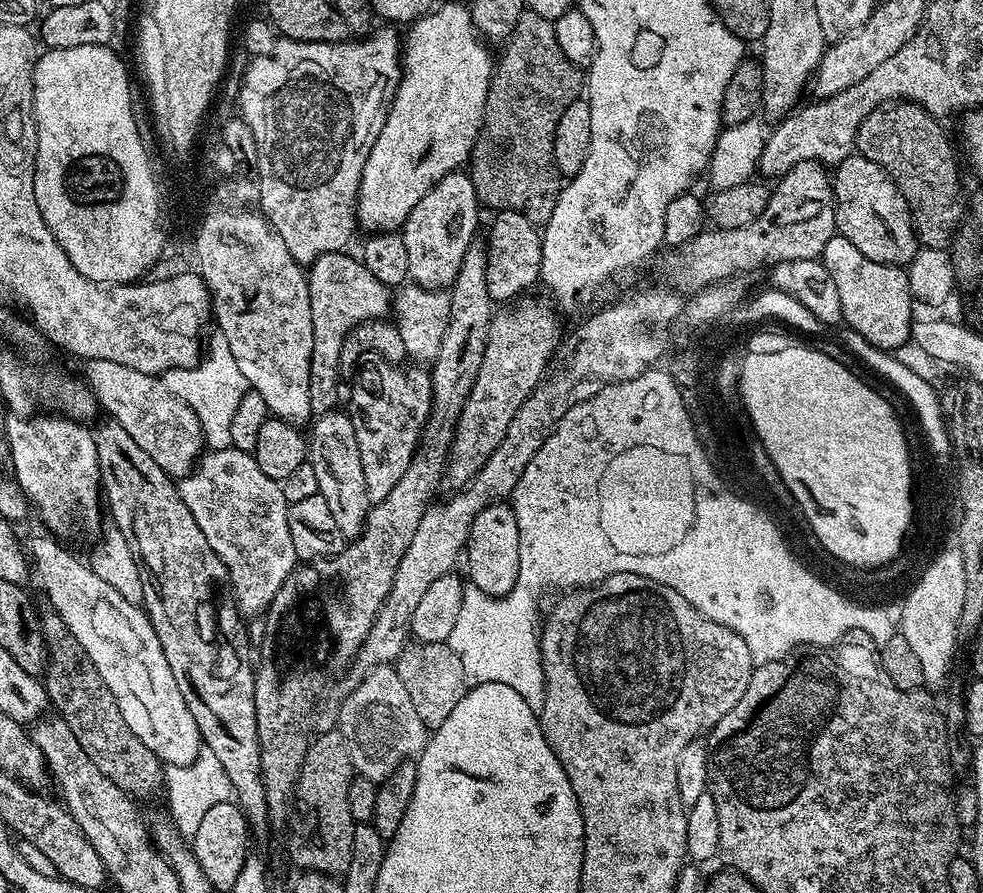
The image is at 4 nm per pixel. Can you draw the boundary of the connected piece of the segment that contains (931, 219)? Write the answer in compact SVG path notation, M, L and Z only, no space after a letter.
M886 104L882 108L875 108L862 122L862 126L856 132L855 151L870 158L870 162L878 162L878 166L882 166L886 174L890 174L902 198L906 198L908 211L912 214L912 224L916 228L917 241L926 248L947 249L966 215L966 196L960 193L960 168L956 165L956 152L940 124L943 123L918 104Z

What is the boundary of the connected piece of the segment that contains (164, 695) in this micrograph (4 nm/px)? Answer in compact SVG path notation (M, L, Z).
M43 534L44 536L36 536L32 541L26 544L26 552L30 557L30 572L40 583L45 594L48 595L48 600L53 611L62 618L62 622L66 622L66 630L70 630L70 634L74 634L74 638L78 638L78 646L82 646L82 650L90 658L90 662L94 662L94 670L98 670L98 674L102 678L102 682L106 682L106 686L110 690L110 694L114 694L114 702L118 702L118 710L122 710L122 718L126 718L126 726L130 726L130 730L138 738L140 742L148 750L161 760L161 763L169 766L176 765L184 767L192 764L199 755L203 740L194 716L186 706L186 702L182 698L182 690L178 690L178 682L174 682L174 674L170 674L170 666L166 662L166 654L162 654L162 646L158 642L158 634L154 630L154 626L148 621L147 615L137 605L132 604L126 598L122 598L122 594L118 594L118 590L114 590L114 586L110 586L108 582L102 582L102 578L98 578L98 574L87 563L80 564L80 560L72 552L67 552L62 545L59 544L57 537L52 534Z

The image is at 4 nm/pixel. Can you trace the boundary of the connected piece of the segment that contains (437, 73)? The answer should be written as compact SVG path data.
M441 3L439 8L412 21L407 32L400 85L388 108L382 134L378 134L374 146L370 146L370 158L366 158L362 182L358 186L356 223L368 234L403 229L410 210L426 198L430 189L446 178L446 174L463 169L469 163L472 147L484 126L484 107L488 83L492 80L494 56L488 53L489 45L472 25L471 7L467 3Z

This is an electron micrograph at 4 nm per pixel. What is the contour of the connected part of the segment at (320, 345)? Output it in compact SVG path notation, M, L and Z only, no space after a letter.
M333 250L322 254L307 269L308 293L310 294L310 318L314 326L314 344L310 362L310 406L313 413L331 412L337 407L336 399L340 396L340 347L352 329L367 320L387 317L394 304L394 296L389 285L378 282L370 270L366 270L364 261L355 255L347 256L344 250Z

